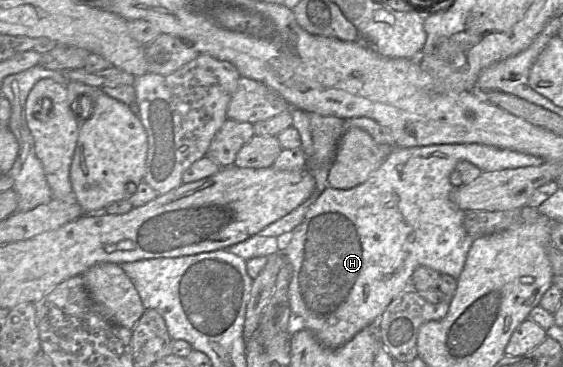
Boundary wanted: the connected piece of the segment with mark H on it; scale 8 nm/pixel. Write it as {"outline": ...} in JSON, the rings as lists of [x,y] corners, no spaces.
{"outline":[[[367,117],[345,119],[344,132],[352,127],[366,131],[377,144],[390,145],[392,152],[364,183],[347,190],[328,186],[309,207],[303,222],[292,231],[292,239],[283,251],[284,259],[292,268],[288,296],[294,323],[311,331],[321,344],[331,349],[341,347],[359,331],[377,323],[399,294],[413,289],[412,275],[417,267],[426,266],[459,278],[474,241],[463,225],[466,212],[451,200],[454,187],[450,175],[460,161],[468,161],[482,172],[538,166],[545,162],[530,154],[478,143],[398,147],[386,127]]]}

